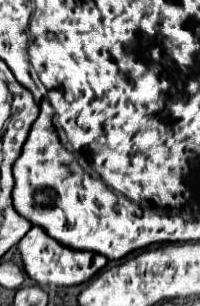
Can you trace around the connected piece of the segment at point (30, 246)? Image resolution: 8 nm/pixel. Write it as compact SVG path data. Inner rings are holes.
M31 227L27 231L27 235L17 243L17 249L21 253L27 275L33 281L37 281L39 285L73 287L73 285L87 283L89 279L93 279L99 273L99 269L93 265L93 259L101 259L101 257L97 257L91 251L75 251L71 247L65 247L65 245L57 243L55 239L51 239L41 227Z

